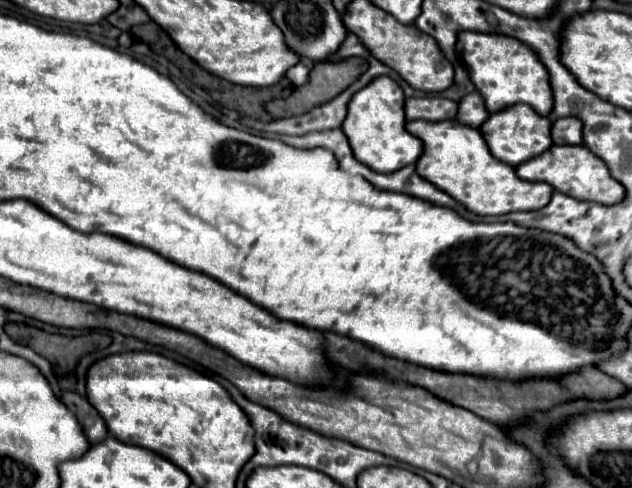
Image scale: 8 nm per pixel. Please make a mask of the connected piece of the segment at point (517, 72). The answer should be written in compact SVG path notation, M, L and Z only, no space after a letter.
M463 32L459 34L457 52L467 64L469 78L485 98L487 110L499 112L513 104L529 104L537 114L549 116L553 110L553 92L549 86L549 72L541 64L535 50L519 42L517 38L505 34L483 34L483 32Z

